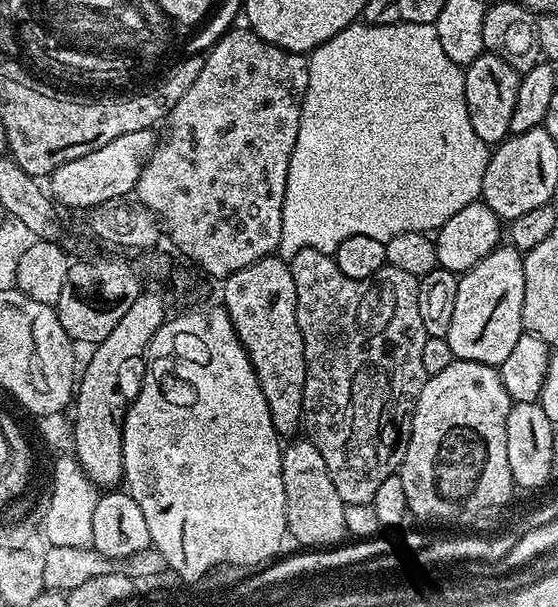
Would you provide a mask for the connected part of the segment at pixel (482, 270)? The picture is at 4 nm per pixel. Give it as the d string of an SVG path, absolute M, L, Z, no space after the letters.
M501 244L459 275L458 297L450 320L448 343L453 359L499 367L510 356L524 330L524 254L511 244Z

